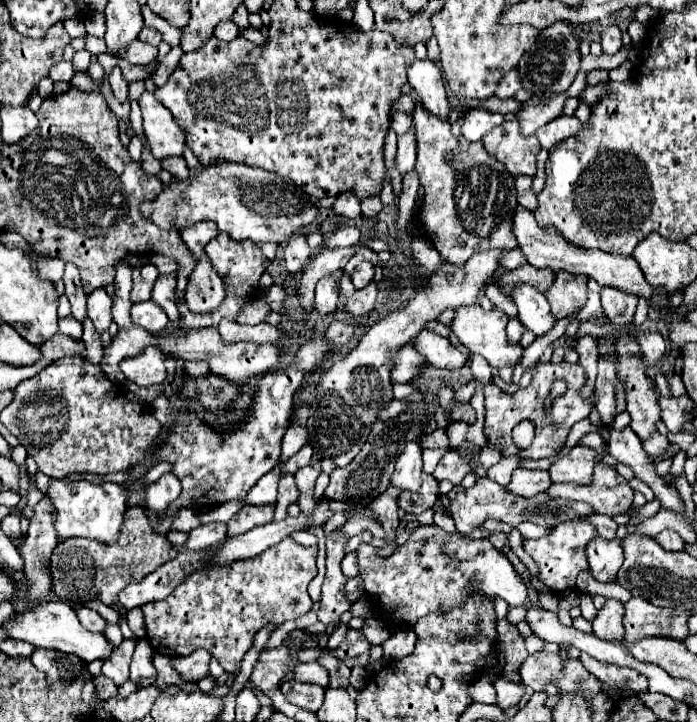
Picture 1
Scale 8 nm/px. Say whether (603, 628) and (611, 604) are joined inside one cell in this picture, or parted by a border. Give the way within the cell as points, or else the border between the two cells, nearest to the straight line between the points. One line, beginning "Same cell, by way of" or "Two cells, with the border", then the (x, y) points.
Same cell, by way of (603, 625)

